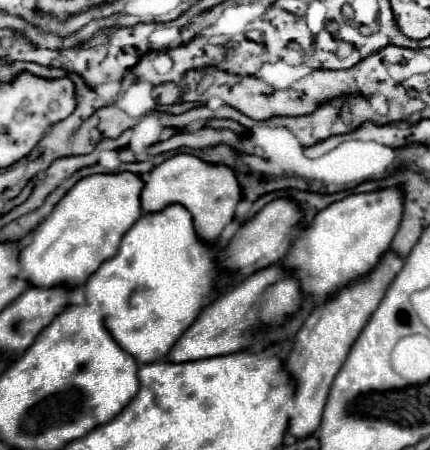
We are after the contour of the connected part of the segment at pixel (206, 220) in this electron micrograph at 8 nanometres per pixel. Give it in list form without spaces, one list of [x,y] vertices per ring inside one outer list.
[[[176,154],[152,168],[140,194],[140,206],[144,212],[156,212],[170,204],[182,204],[192,214],[196,236],[206,244],[218,242],[224,226],[232,222],[236,204],[240,200],[240,184],[228,166],[212,166],[192,154]]]

